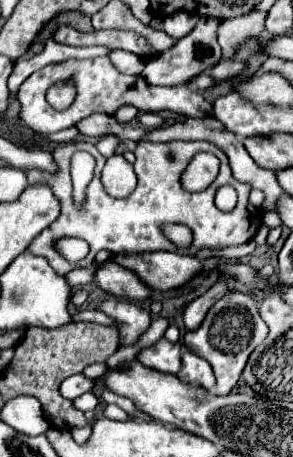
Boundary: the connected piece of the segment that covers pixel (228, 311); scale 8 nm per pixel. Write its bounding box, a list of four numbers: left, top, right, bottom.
[184,290,268,394]

